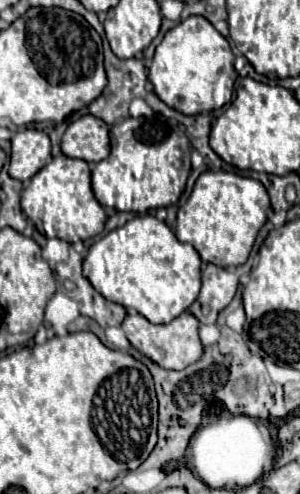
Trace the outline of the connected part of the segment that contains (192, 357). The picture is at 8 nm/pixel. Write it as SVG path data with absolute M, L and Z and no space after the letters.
M129 312L121 324L125 330L129 342L147 358L151 358L155 364L167 370L183 370L191 364L195 364L203 356L203 346L197 334L199 320L191 312L183 312L169 324L151 324L147 318L143 318L137 312Z

